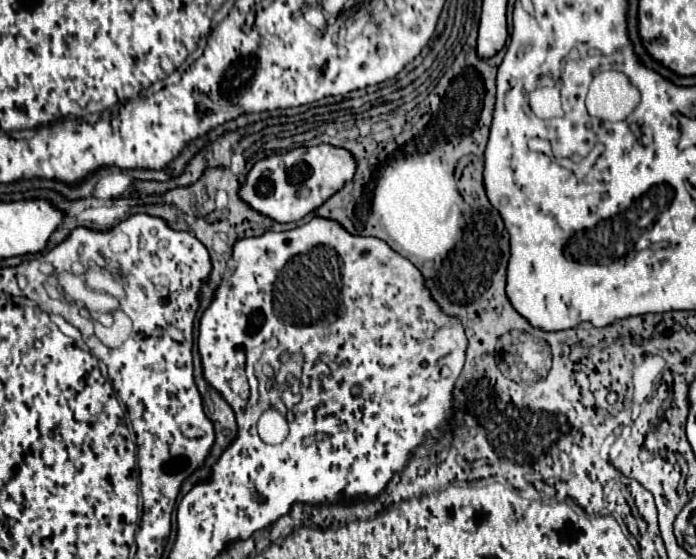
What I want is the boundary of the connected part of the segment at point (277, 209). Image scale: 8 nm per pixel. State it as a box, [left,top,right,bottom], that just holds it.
[238,145,356,223]

